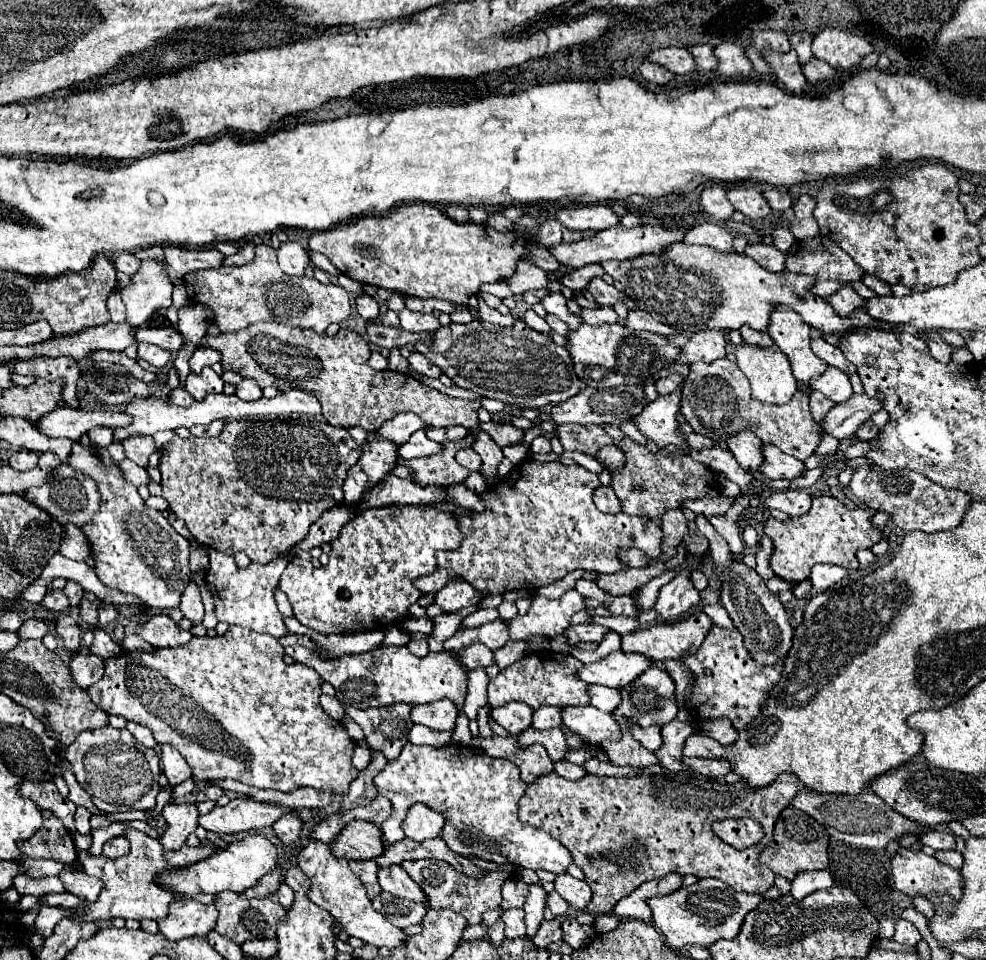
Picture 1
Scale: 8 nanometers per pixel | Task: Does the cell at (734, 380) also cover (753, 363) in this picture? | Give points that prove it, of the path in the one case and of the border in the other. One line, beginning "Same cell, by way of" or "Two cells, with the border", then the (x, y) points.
Two cells, with the border (736, 362), (741, 372), (750, 382), (753, 398), (758, 401), (774, 405), (786, 404), (798, 389)

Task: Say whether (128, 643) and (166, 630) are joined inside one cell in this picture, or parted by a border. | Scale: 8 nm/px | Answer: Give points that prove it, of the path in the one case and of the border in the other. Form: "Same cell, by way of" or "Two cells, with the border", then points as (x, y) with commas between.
Two cells, with the border (134, 631), (139, 636), (141, 636), (143, 640), (149, 642), (149, 644), (153, 645), (156, 649)

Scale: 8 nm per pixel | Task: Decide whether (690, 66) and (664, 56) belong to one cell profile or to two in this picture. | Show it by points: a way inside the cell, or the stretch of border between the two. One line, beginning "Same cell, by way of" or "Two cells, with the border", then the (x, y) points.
Same cell, by way of (676, 67)

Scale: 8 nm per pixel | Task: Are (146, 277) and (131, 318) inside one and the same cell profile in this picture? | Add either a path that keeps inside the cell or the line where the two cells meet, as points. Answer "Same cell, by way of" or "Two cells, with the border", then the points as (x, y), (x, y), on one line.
Same cell, by way of (152, 284)

